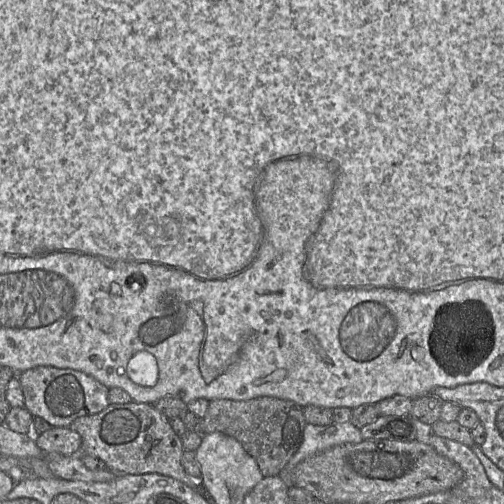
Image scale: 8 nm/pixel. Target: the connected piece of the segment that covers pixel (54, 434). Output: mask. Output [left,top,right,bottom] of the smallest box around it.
[33,427,82,456]

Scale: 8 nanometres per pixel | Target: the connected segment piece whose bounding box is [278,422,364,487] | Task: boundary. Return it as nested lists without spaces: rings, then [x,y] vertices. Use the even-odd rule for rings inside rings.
[[[333,422],[324,426],[306,424],[299,449],[278,476],[291,487],[292,470],[304,459],[344,443],[359,443],[363,440],[361,430],[350,422]]]

